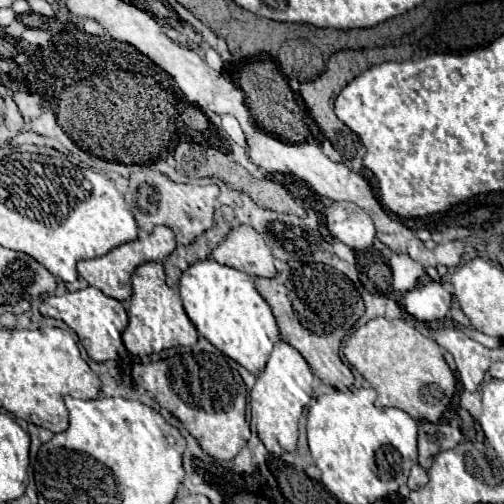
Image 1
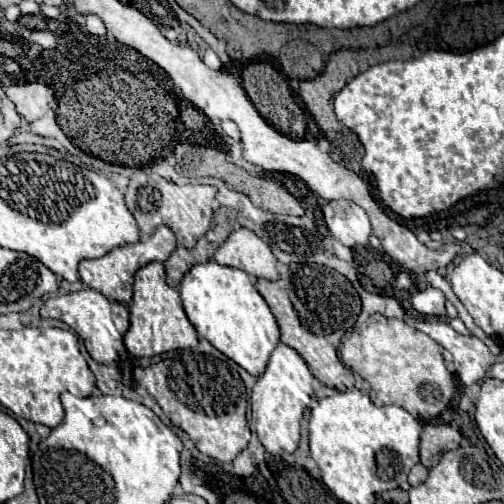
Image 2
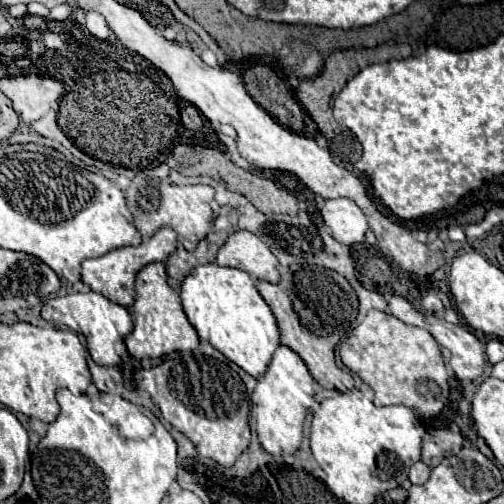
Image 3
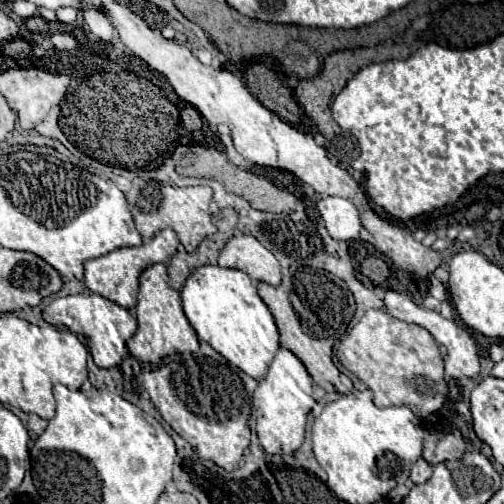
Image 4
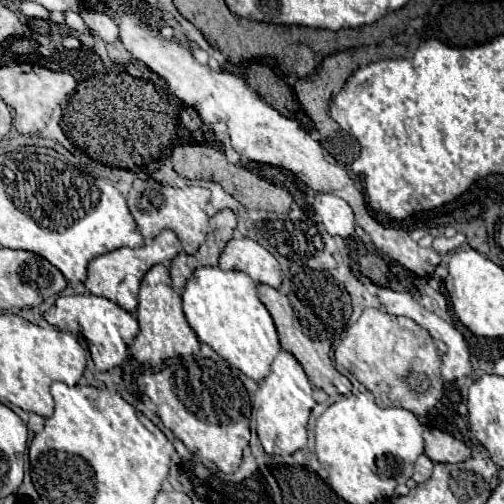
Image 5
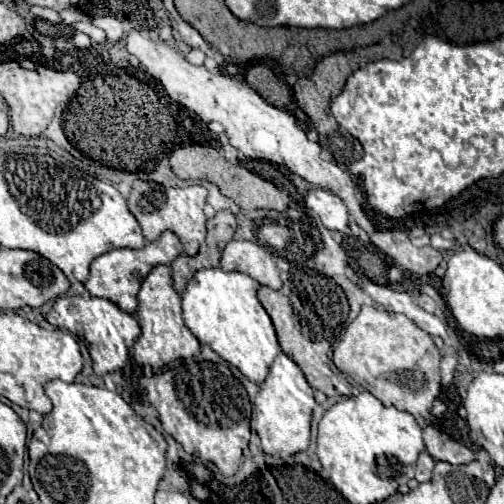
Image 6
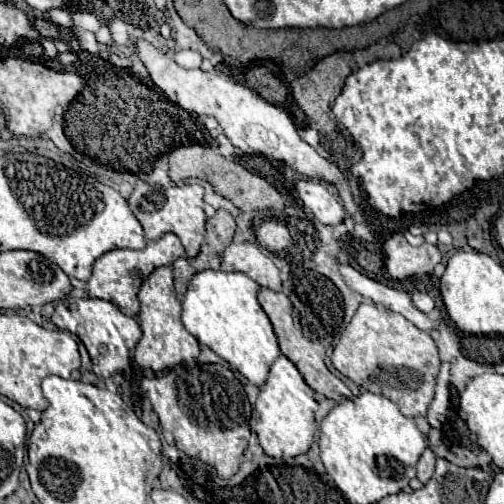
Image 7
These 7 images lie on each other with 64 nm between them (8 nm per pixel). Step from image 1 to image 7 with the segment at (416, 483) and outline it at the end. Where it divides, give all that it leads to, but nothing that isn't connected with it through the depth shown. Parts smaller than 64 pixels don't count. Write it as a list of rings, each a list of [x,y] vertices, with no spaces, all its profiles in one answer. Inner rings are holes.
[[[426,448],[424,454],[420,456],[418,468],[416,468],[420,482],[426,484],[426,482],[432,478],[432,474],[434,474],[434,462],[436,462],[436,454],[434,454],[430,448]]]

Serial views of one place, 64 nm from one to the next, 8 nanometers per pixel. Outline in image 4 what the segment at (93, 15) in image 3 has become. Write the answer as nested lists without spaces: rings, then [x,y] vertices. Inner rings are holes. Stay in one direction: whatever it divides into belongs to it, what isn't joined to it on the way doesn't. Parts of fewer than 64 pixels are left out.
[[[84,10],[82,16],[84,16],[90,32],[96,34],[100,40],[110,42],[114,38],[114,26],[112,26],[112,22],[108,20],[108,16],[104,12],[100,12],[100,10]]]

